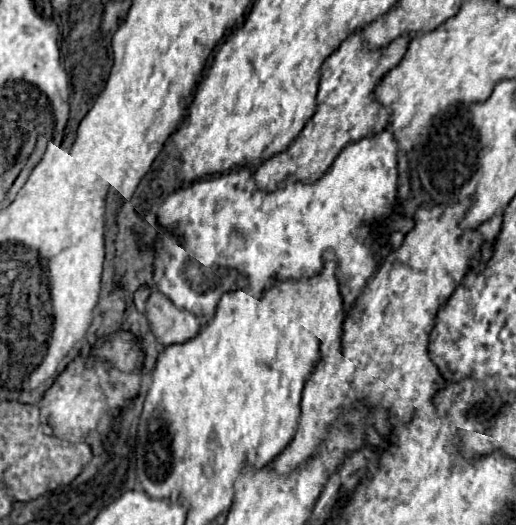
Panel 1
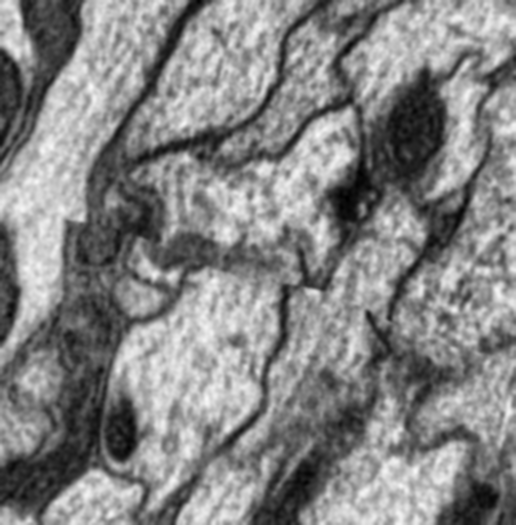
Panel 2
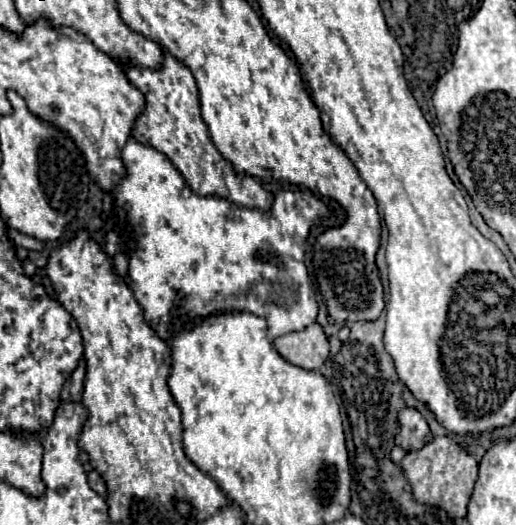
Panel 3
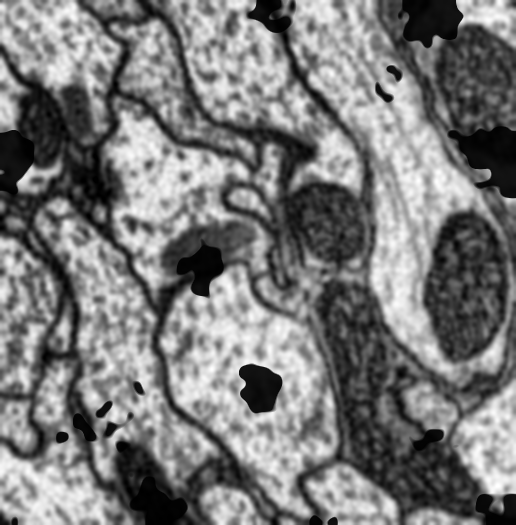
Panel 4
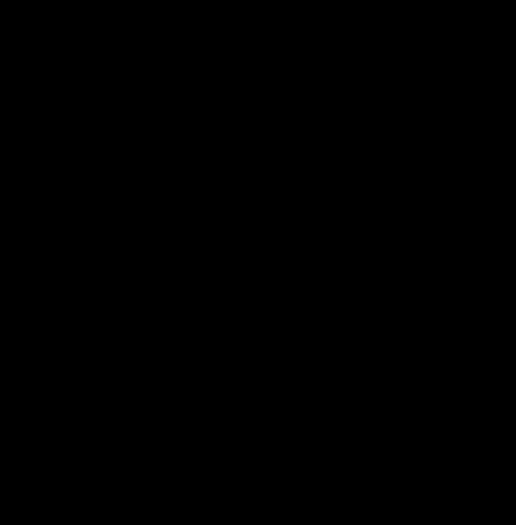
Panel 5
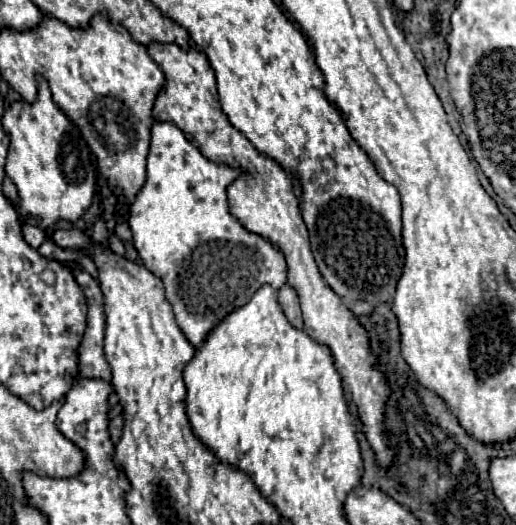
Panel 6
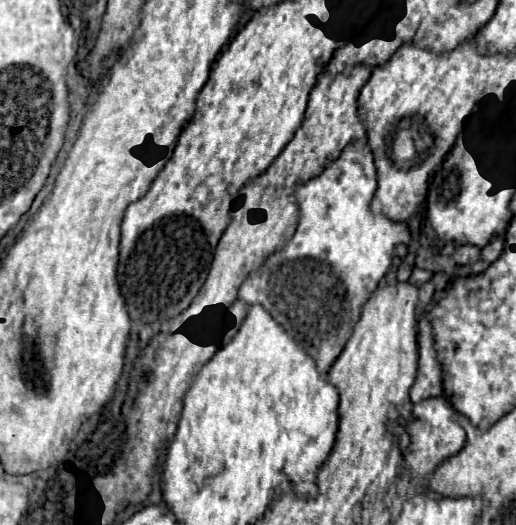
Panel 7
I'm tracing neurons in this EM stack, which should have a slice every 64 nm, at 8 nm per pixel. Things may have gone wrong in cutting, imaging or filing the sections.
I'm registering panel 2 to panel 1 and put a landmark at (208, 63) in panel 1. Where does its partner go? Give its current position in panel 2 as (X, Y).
(174, 32)

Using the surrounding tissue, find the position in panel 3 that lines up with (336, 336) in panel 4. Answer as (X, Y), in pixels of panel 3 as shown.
(350, 396)

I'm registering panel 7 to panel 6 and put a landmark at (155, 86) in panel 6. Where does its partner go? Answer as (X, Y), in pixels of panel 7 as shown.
(368, 103)

